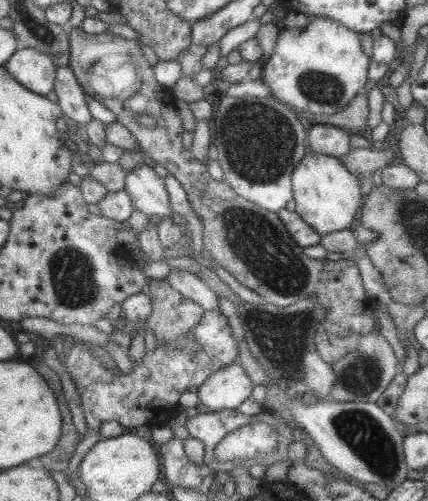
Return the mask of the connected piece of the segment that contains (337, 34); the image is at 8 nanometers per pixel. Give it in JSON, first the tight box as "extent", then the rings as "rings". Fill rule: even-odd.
{"extent":[256,17,372,114],"rings":[[[310,17],[305,28],[280,28],[276,46],[268,62],[257,67],[256,74],[264,79],[272,90],[272,95],[292,108],[312,112],[312,114],[336,114],[348,106],[357,94],[361,94],[370,86],[368,78],[372,62],[362,48],[361,34],[342,27],[336,21],[324,17]]]}

